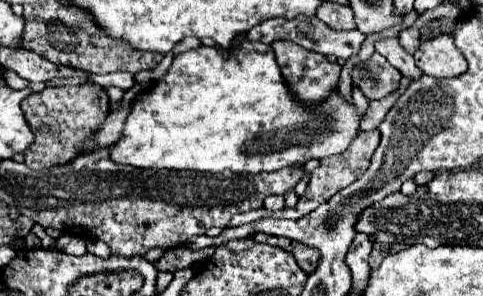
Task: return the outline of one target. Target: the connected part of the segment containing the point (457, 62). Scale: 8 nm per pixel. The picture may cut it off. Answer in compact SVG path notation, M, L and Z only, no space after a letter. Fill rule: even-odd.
M438 34L420 44L414 52L414 60L422 74L434 78L450 78L460 76L466 70L466 58L454 46L452 34Z

